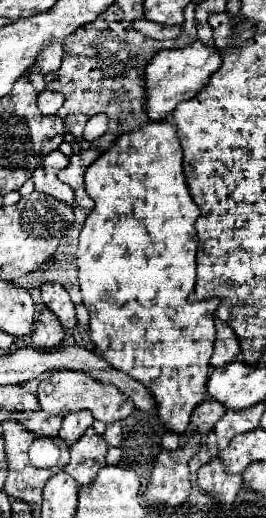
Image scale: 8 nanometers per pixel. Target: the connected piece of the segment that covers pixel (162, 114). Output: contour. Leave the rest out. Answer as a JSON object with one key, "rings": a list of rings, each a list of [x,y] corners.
{"rings":[[[200,40],[186,48],[178,50],[160,50],[154,54],[154,60],[146,66],[146,94],[148,94],[148,118],[162,120],[168,118],[170,112],[184,100],[196,96],[208,82],[208,76],[214,74],[222,64],[222,56],[218,54],[216,46],[208,46]]]}

